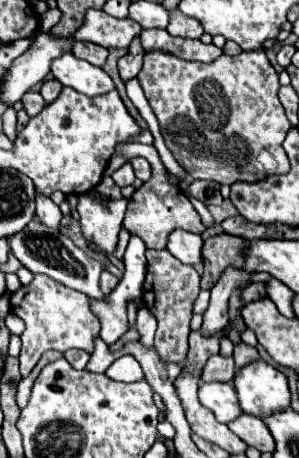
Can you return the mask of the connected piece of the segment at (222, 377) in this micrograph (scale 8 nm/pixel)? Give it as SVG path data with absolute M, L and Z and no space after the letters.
M219 354L211 356L201 372L203 382L229 382L235 376L233 358L223 358Z

